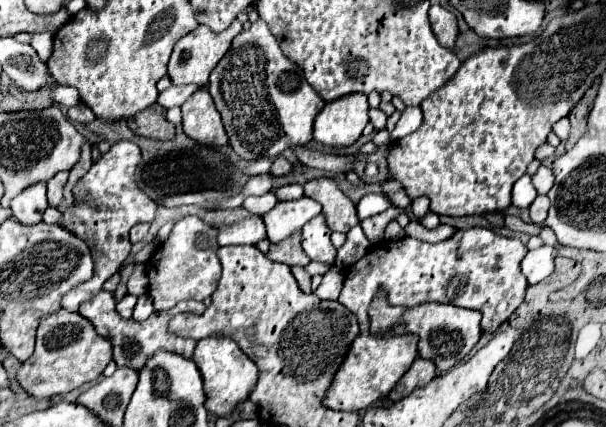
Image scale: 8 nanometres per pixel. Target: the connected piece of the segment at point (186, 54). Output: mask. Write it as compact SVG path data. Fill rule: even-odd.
M235 20L227 30L215 34L211 32L207 26L199 26L197 30L189 32L187 36L183 36L171 54L169 60L169 76L175 84L197 84L197 86L205 86L209 80L211 70L217 66L217 62L225 56L225 52L229 50L233 38L243 30L243 24L239 20Z

